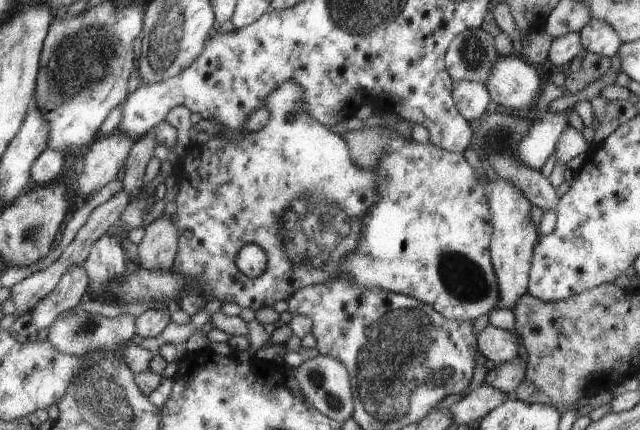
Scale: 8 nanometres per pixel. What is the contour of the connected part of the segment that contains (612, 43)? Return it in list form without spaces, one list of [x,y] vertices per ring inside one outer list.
[[[591,19],[583,30],[579,32],[583,49],[587,52],[611,58],[622,47],[622,39],[607,21]]]

